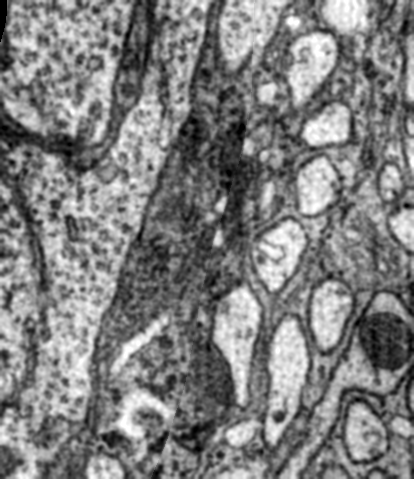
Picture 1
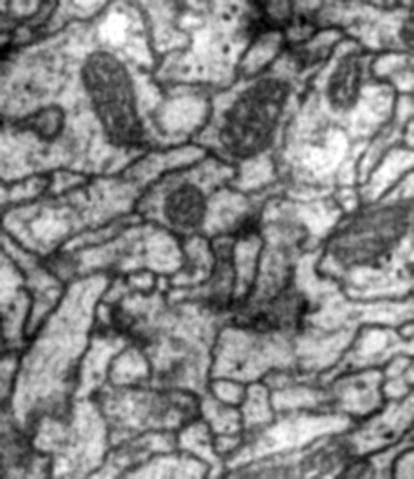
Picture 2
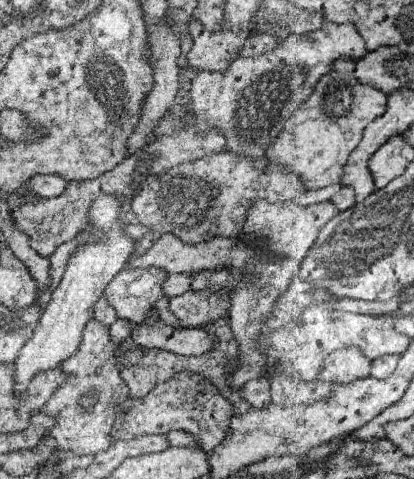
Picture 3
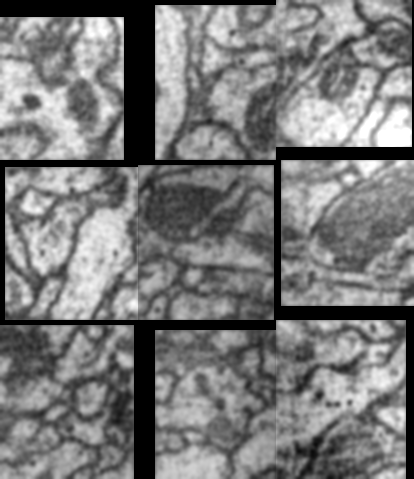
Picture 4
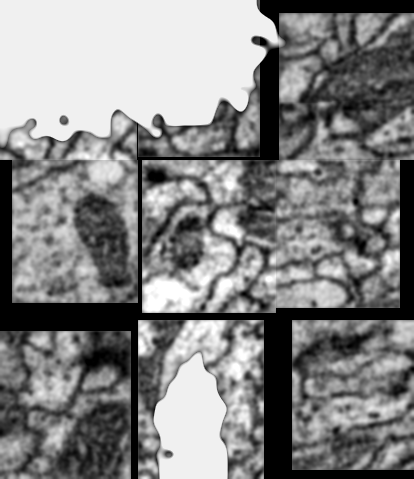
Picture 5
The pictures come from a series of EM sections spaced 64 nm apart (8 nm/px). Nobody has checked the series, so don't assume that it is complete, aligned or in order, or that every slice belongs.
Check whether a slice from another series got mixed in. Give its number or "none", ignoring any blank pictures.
1

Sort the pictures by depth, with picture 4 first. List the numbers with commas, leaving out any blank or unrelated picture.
4, 3, 5, 2

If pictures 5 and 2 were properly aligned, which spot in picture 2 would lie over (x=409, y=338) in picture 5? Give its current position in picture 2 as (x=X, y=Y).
(x=375, y=348)

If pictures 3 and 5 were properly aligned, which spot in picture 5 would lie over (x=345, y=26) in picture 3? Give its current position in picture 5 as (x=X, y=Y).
(x=191, y=180)

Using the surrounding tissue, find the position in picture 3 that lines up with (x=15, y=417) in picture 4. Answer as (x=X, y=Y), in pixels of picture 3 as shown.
(x=26, y=402)

